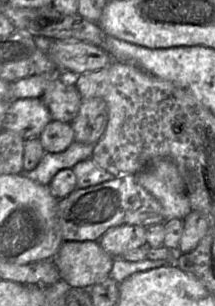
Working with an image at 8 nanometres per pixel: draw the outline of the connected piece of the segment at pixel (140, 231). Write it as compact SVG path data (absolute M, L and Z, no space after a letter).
M121 225L110 228L98 240L99 245L112 257L121 258L129 251L146 245L147 228Z

